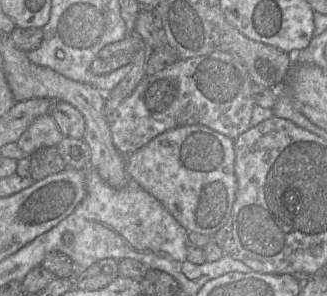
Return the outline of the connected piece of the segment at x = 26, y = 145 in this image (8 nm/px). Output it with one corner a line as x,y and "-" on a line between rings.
48,113
36,118
16,141
18,147
28,156
44,147
56,147
64,135

